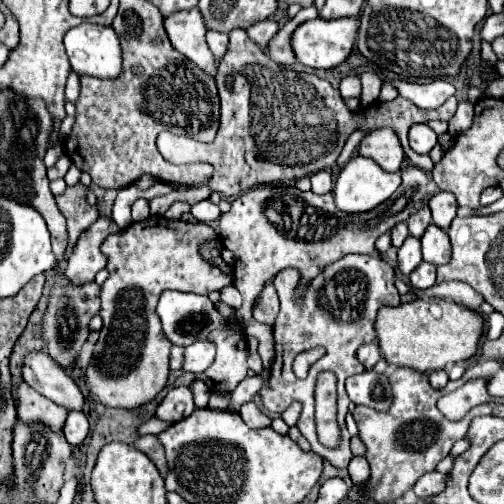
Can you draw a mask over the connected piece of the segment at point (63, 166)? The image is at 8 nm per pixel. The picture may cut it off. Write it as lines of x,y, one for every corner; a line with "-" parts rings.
62,156
52,168
48,168
48,180
56,180
56,178
64,178
66,170
70,166
70,158
68,156

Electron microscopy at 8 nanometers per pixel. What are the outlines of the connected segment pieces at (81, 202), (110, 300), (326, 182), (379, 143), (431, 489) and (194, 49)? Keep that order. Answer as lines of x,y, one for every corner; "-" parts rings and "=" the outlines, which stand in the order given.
76,184
70,186
62,196
56,196
56,204
68,222
68,257
65,253
65,260
72,254
80,234
98,220
98,210
86,202
86,192
88,188
84,184
=
150,216
142,222
130,224
124,232
110,234
102,242
102,254
108,258
110,276
102,284
104,328
94,346
94,364
86,372
90,392
98,402
112,408
142,406
166,386
170,348
160,332
160,318
156,316
156,300
164,290
182,290
196,294
210,294
230,284
232,278
200,254
200,246
218,242
218,234
208,224
190,224
182,220
166,220
=
320,170
320,172
312,174
310,180
312,180
312,192
316,192
316,194
326,194
332,190
332,176
328,170
=
378,128
364,136
360,142
360,156
376,160
386,172
398,172
404,160
404,150
392,128
=
428,472
424,474
416,484
414,484
414,492
418,498
432,498
436,494
440,494
446,486
446,476
440,472
=
198,8
168,16
164,20
164,28
176,50
180,50
210,76
216,76
218,60
216,56
212,56
212,50
206,44
206,26

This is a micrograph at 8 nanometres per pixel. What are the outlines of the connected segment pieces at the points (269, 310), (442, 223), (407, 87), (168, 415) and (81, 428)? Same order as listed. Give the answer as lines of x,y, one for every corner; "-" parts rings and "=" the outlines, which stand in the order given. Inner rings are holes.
268,282
262,288
262,292
254,304
254,318
258,322
270,324
270,328
272,328
272,324
276,322
276,316
278,316
278,296
276,296
274,286
=
438,192
430,198
428,202
430,210
432,210
432,220
436,226
440,226
442,230
448,230
450,228
450,222
454,220
456,216
456,198
450,194
450,192
=
444,78
434,80
430,84
412,84
402,80
386,80
386,82
390,82
400,92
400,96
408,98
418,108
426,108
426,110
442,106
454,94
454,86
=
186,386
172,388
156,408
156,418
164,422
178,422
194,412
192,392
=
76,410
68,412
66,424
64,424
64,436
72,446
82,444
82,440
88,436
88,420
84,412
76,412

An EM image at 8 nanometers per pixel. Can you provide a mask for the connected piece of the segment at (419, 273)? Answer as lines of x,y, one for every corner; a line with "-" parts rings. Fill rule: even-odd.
422,262
412,274
410,274
410,284
418,290
426,290
430,286
434,286
436,282
436,266
434,264
426,264

